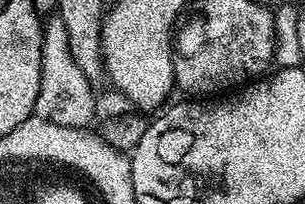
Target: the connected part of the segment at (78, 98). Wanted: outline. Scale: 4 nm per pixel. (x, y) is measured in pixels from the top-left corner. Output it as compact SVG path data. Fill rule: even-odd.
M49 17L43 25L40 89L33 115L52 124L85 129L91 125L90 120L94 116L92 86L91 79L83 76L71 55L67 29L64 28L61 17Z

